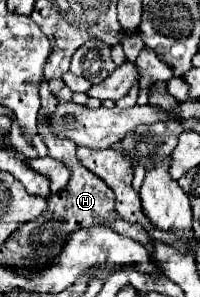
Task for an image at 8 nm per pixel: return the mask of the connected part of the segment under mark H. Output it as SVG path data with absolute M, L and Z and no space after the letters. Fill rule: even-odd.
M41 80L41 114L37 118L39 122L39 136L43 138L43 142L49 148L49 156L55 158L57 162L63 162L69 170L71 170L71 180L67 184L65 190L61 190L59 196L51 196L47 202L47 212L43 212L39 218L25 222L25 226L21 230L25 230L25 236L21 236L21 250L41 250L41 256L59 256L61 250L65 248L65 242L69 240L69 236L79 230L79 228L91 228L91 226L113 226L115 232L129 236L133 240L137 240L139 244L149 244L149 232L137 224L137 222L125 222L115 210L113 210L113 190L109 190L109 186L105 186L105 182L101 182L93 172L85 170L85 166L81 166L81 162L77 162L75 150L77 146L73 146L73 142L63 140L63 138L55 138L49 130L47 130L47 118L53 112L53 106L57 104L55 96L51 94L47 80Z

